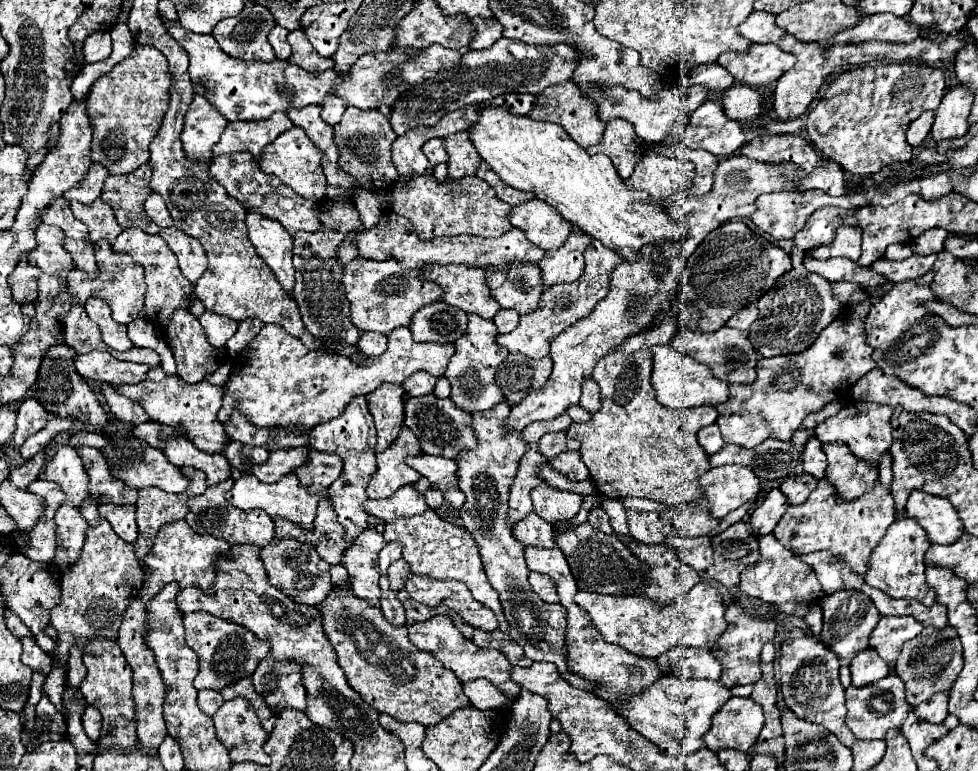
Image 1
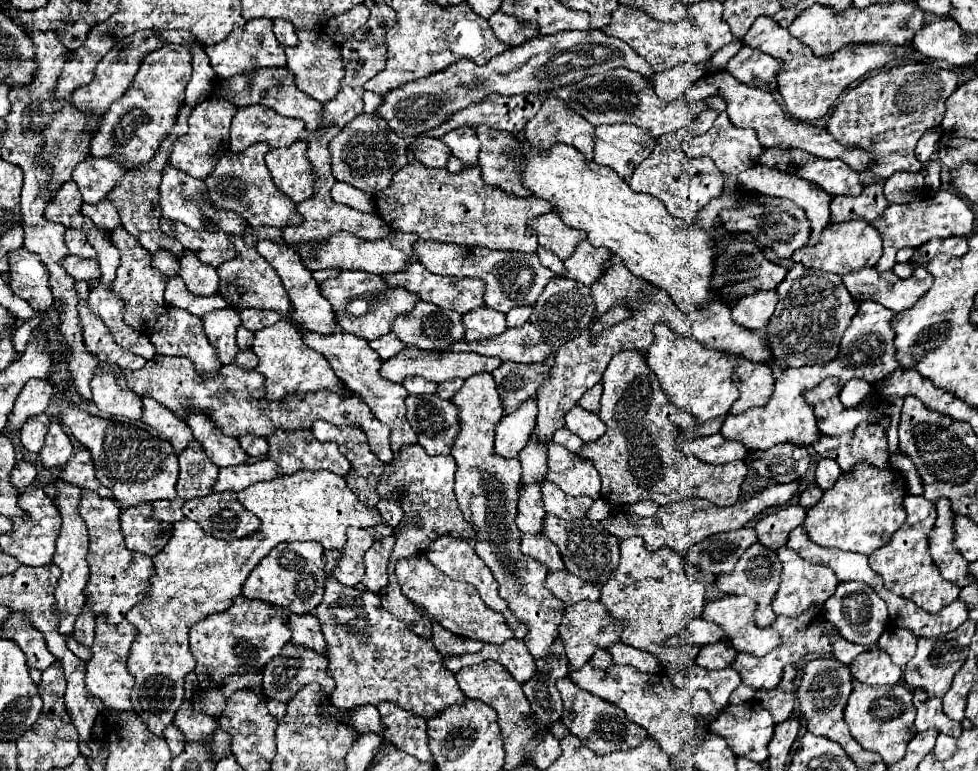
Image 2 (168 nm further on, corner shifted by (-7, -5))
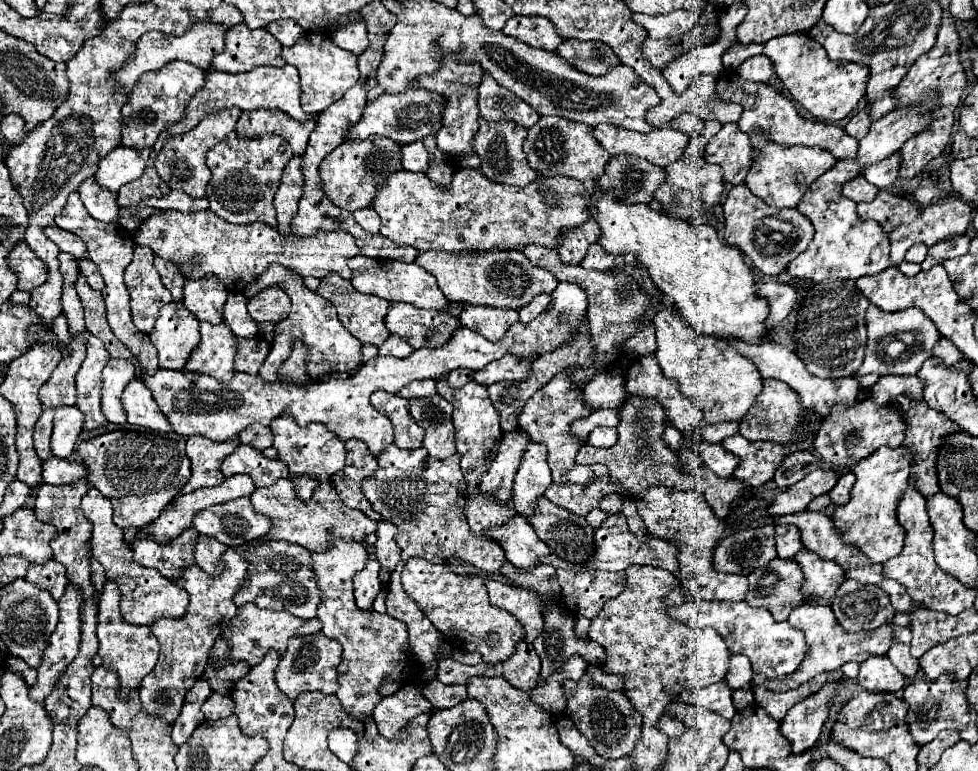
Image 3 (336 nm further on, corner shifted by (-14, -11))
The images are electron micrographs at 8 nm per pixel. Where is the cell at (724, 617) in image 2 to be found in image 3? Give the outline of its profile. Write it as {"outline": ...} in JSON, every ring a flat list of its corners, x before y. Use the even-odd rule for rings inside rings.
{"outline":[[690,601,690,603,684,603,682,607,670,609,670,615,694,629,704,629,704,627,716,629,722,635,722,639,726,641,730,651,746,655,752,663,752,669,770,679,796,671,808,649,800,629,790,627,786,621,774,623,768,609,754,609,746,601,742,601,742,603]]}

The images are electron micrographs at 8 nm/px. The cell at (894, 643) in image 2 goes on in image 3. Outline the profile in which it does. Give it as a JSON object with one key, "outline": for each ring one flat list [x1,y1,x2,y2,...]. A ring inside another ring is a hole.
{"outline":[[894,643,888,651,888,657,892,659,894,667,906,675,906,677,914,677,918,673,918,659,914,659,910,655,910,645,904,645,904,643]]}

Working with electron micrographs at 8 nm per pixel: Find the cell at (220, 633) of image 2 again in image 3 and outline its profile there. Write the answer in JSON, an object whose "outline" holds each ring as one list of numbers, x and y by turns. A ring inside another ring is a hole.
{"outline":[[254,603,242,605,242,607,238,607,238,617,234,619,234,623,222,631,222,639,228,643,228,657,222,661,212,661,212,667,222,667,226,663,236,663,236,661,246,661,250,667,254,667,256,663,260,663,264,659,264,655,268,651,274,649,282,655,286,651,288,639,316,633,316,631,320,631,320,627,322,625,318,619,304,621,286,611,268,611,268,609,256,607]]}

